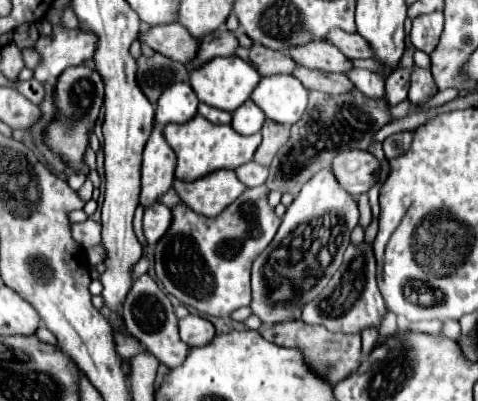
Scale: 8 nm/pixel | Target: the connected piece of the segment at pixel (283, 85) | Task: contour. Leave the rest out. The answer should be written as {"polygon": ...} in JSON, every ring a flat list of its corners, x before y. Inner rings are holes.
{"polygon":[[271,75,259,81,251,99,263,109,267,119,293,125,307,109,309,91,293,75]]}

